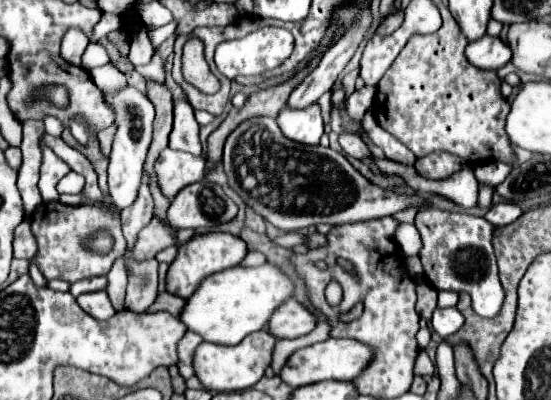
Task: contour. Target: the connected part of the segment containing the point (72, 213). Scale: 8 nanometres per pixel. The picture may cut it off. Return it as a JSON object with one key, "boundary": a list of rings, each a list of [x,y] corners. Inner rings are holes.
{"boundary":[[[42,202],[32,214],[32,232],[38,242],[38,252],[30,262],[38,266],[38,270],[44,274],[46,280],[60,278],[72,284],[84,278],[106,276],[110,272],[112,262],[118,256],[124,256],[126,250],[126,240],[122,238],[122,230],[120,230],[120,214],[118,212],[110,214],[108,210],[102,208]],[[96,228],[104,228],[114,238],[114,246],[108,254],[100,254],[88,248],[88,240],[96,232]]]}

